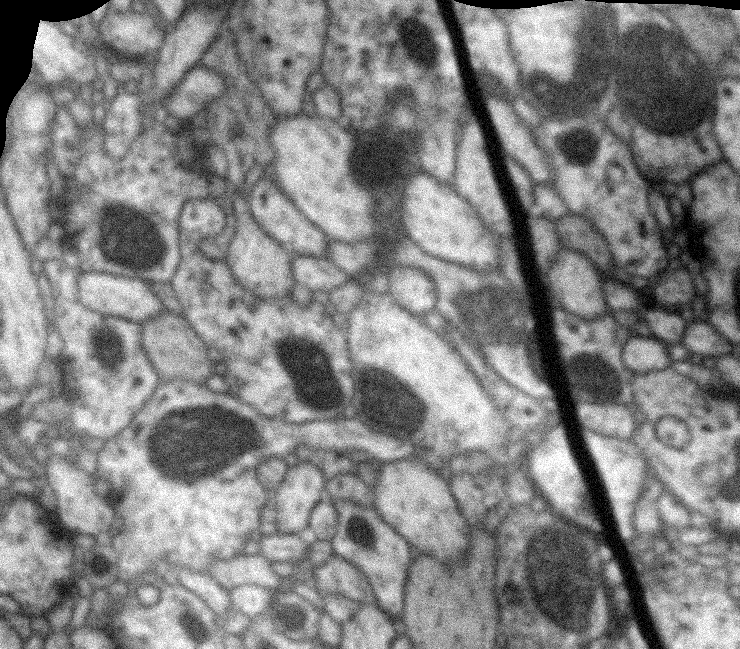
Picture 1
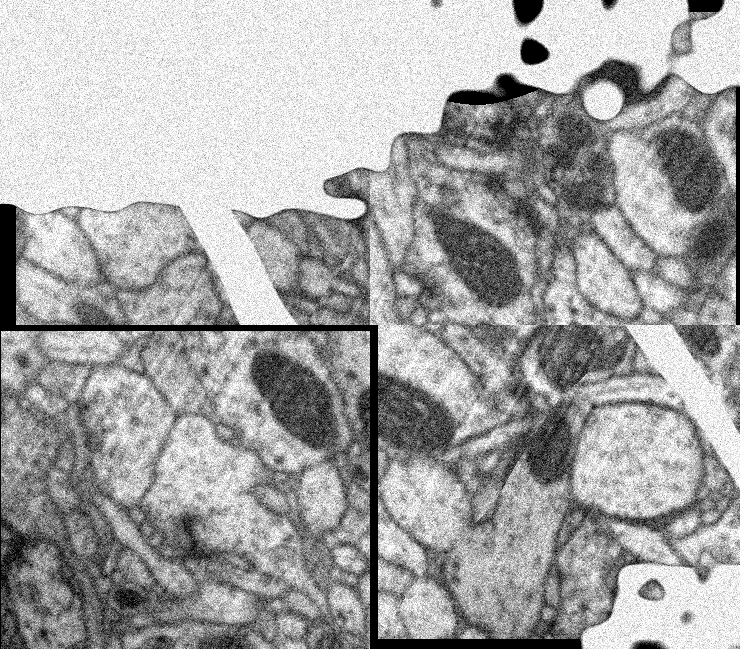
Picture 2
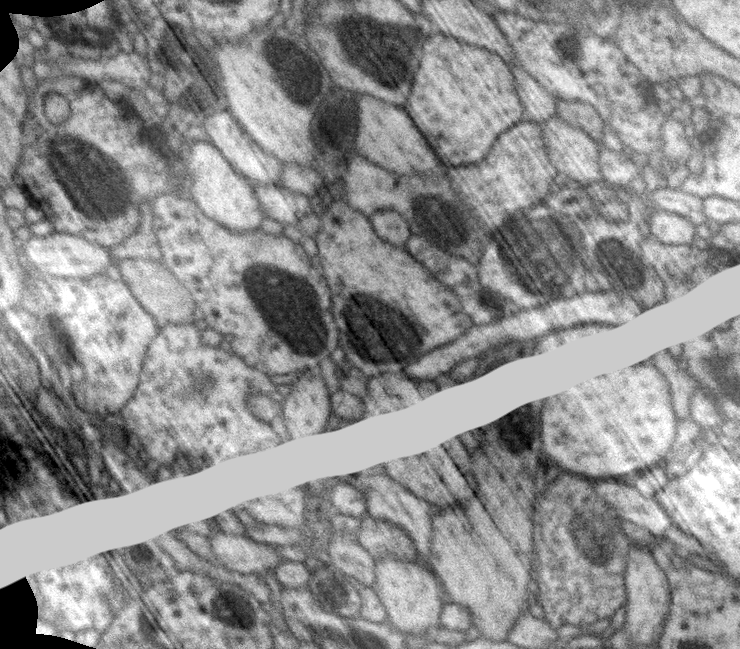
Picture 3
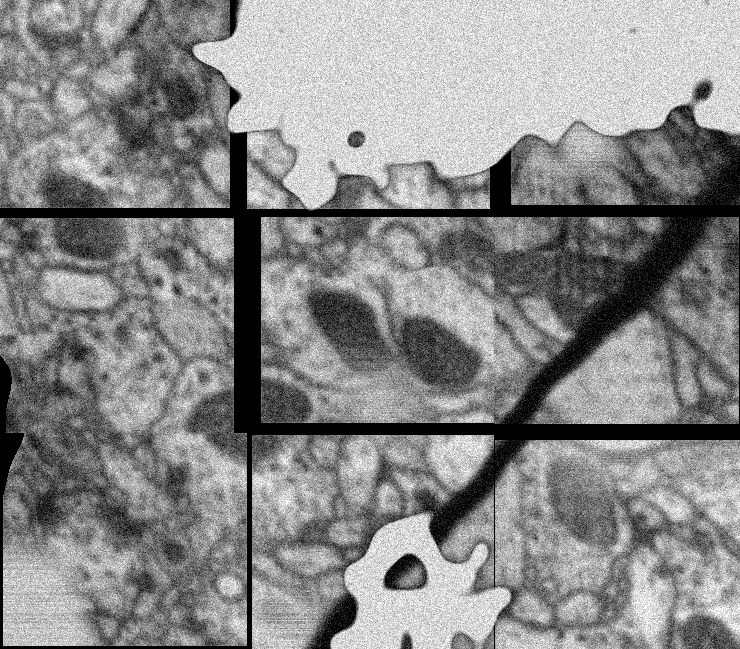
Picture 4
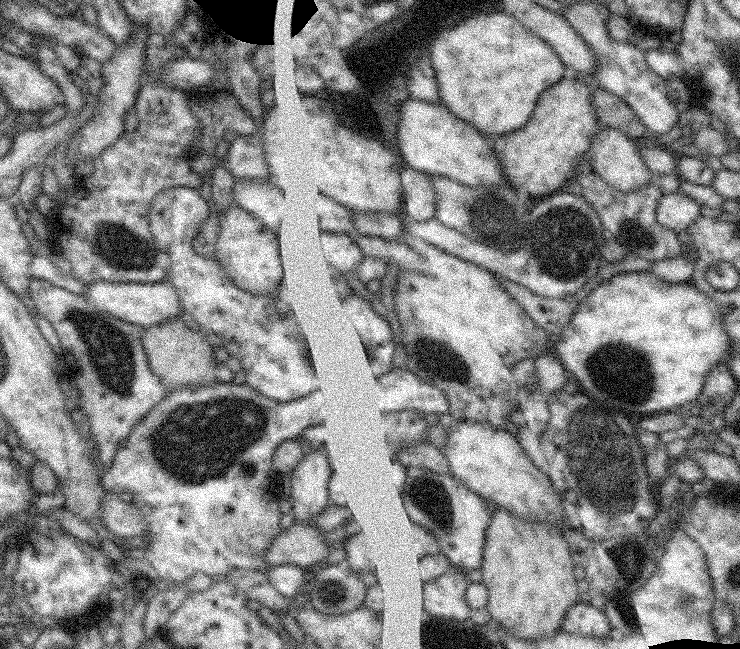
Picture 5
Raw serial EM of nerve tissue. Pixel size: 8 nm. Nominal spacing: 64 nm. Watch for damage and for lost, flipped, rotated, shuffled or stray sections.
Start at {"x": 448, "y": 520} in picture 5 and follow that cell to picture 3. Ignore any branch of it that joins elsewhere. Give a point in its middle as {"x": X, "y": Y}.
{"x": 384, "y": 500}

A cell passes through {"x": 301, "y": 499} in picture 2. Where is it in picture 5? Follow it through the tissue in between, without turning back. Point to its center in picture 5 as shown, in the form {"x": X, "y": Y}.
{"x": 309, "y": 494}

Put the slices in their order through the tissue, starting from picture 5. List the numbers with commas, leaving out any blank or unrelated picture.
5, 1, 4, 3, 2

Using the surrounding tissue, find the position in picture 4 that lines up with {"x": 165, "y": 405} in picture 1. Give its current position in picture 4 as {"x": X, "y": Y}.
{"x": 192, "y": 392}

